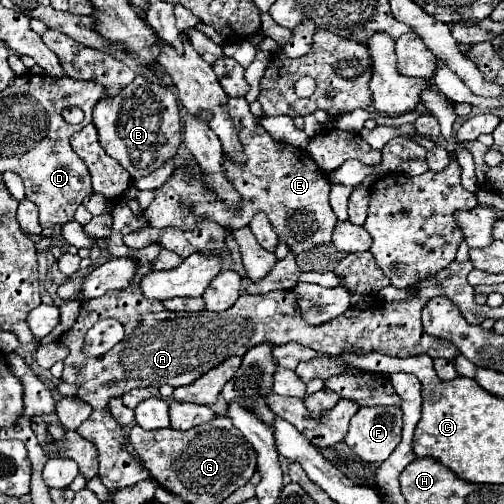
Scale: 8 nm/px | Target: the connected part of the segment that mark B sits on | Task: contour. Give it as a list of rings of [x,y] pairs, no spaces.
[[[137,75],[135,81],[121,91],[121,95],[103,97],[93,109],[93,125],[97,127],[99,143],[105,153],[119,161],[134,179],[153,173],[165,161],[173,159],[183,141],[177,97],[173,91],[147,81],[143,75]]]

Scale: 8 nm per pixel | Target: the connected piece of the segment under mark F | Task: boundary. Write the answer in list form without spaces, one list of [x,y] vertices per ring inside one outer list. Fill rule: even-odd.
[[[361,407],[343,439],[347,447],[363,461],[385,461],[401,443],[403,411],[399,407]]]

